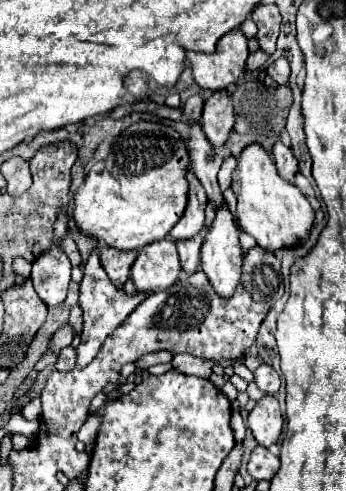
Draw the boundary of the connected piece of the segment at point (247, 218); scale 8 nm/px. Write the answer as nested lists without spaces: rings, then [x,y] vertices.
[[[276,141],[272,149],[272,157],[262,149],[262,145],[258,143],[248,145],[238,157],[238,167],[232,173],[232,189],[238,199],[236,215],[238,215],[240,227],[248,235],[252,235],[262,249],[276,253],[280,249],[296,247],[298,243],[308,239],[314,223],[314,211],[308,199],[298,191],[298,187],[286,183],[286,181],[292,181],[298,171],[298,161],[292,155],[292,149]]]

